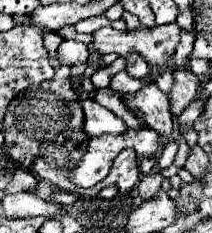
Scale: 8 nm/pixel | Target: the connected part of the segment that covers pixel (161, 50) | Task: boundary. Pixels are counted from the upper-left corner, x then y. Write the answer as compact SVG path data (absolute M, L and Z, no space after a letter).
M176 23L136 31L116 31L112 27L104 27L94 33L92 45L102 55L116 53L120 57L128 57L138 53L152 69L158 69L166 67L174 57L180 34L181 29Z

